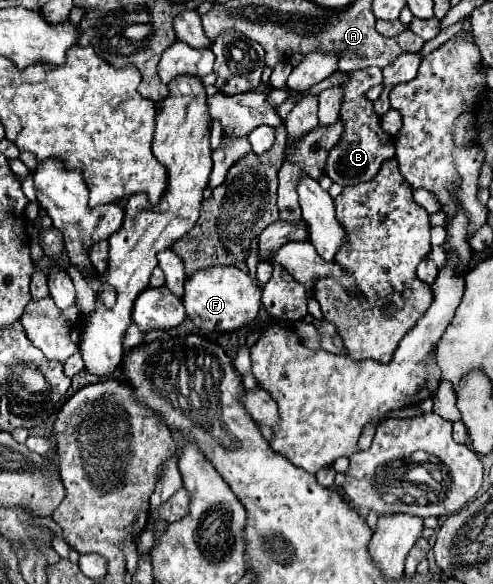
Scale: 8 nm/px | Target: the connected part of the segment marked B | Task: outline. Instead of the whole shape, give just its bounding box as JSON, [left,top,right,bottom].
[326,67,394,187]

